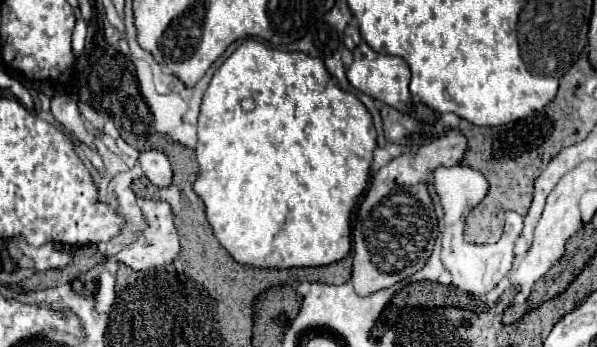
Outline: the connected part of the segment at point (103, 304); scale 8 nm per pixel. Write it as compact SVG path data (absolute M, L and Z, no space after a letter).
M103 272L97 284L97 310L99 312L109 312L115 300L115 276L109 272Z

